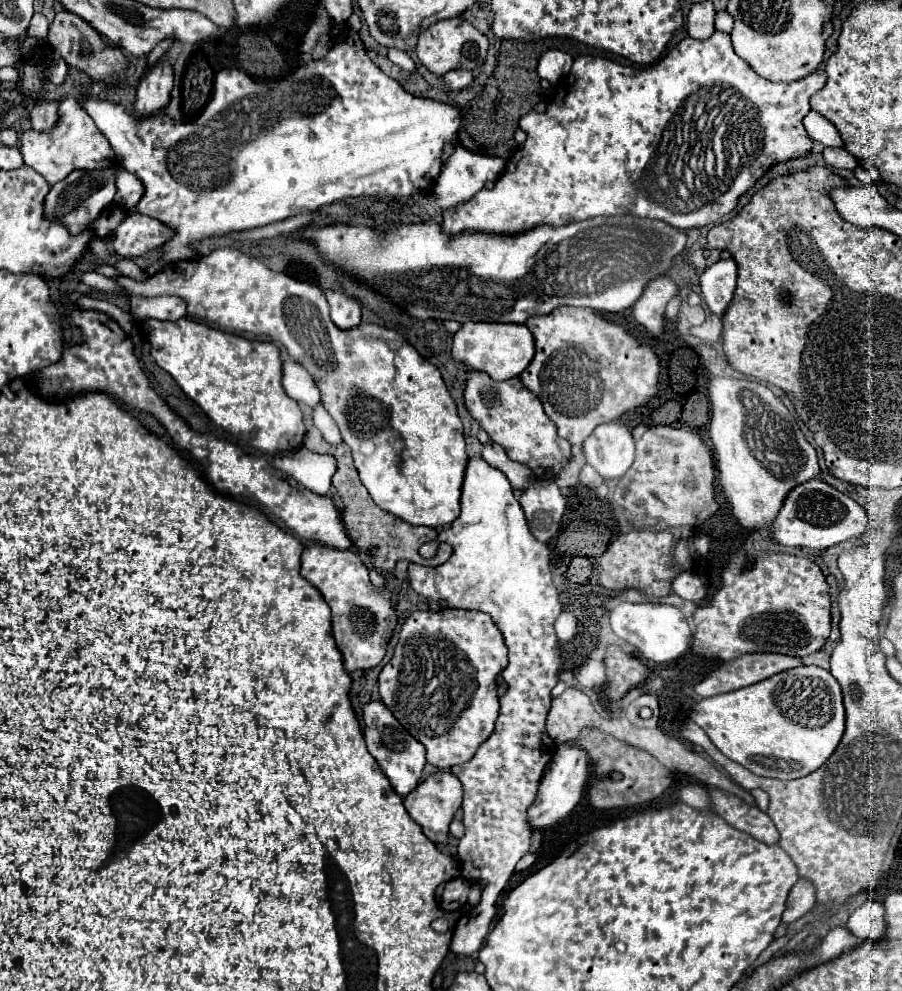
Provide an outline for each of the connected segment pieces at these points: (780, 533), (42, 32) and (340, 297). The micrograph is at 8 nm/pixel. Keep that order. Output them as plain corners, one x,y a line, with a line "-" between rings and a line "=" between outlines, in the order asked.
814,478
806,484
796,486
788,498
780,514
774,520
774,538
784,546
794,548
810,548
810,550
824,550
838,542
844,542
854,536
862,536
868,530
868,514
866,510
848,498
846,494
838,492
830,484
=
34,14
32,18
32,36
44,38
48,34
48,20
44,18
44,14
=
326,292
328,304
330,304
330,318
332,322
342,328
350,330
360,324
360,302
346,296
344,292

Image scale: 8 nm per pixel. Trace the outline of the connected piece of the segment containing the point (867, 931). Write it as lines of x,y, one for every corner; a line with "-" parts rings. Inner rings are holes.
866,902
860,908
856,908
848,918
848,928
854,932
854,936
860,936
862,940
878,940
886,932
884,922
884,906
880,902

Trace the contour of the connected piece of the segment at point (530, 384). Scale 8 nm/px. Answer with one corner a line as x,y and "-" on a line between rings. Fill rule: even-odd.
560,306
546,316
532,316
526,320
526,326
536,338
536,356
520,378
524,386
540,398
544,412
558,426
558,434
574,446
582,444
596,426
618,420
624,412
648,404
660,392
660,358
654,354
654,350
640,344
624,328
602,320
602,316
590,308

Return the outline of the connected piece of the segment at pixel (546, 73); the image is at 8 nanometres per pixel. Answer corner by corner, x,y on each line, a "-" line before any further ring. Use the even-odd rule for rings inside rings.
546,50
538,60
538,76
556,84
572,68
572,56
562,50

